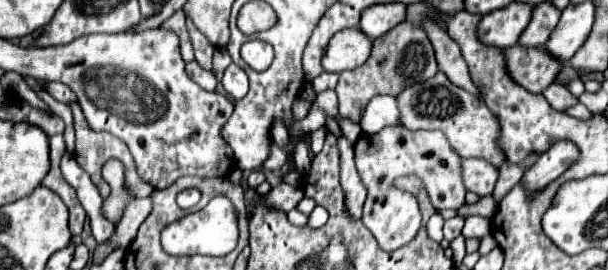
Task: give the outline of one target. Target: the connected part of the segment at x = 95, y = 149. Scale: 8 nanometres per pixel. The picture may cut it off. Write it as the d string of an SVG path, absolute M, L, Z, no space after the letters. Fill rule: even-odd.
M69 102L69 108L71 108L73 118L75 118L75 138L77 138L77 140L75 140L75 146L77 146L77 150L75 150L75 160L79 162L79 166L81 166L83 170L87 170L87 174L91 176L91 180L95 182L95 186L99 188L99 192L101 192L105 198L107 198L107 194L109 194L109 188L105 188L105 182L103 182L103 178L101 178L101 166L103 166L103 162L107 162L109 158L119 158L119 160L125 164L125 174L127 174L127 182L131 182L131 192L133 192L137 198L149 196L149 194L151 194L151 188L147 188L147 184L141 182L139 176L135 174L135 162L133 162L133 158L131 158L131 152L127 150L127 146L125 146L119 138L115 138L113 134L91 130L77 102L75 102L75 104Z

